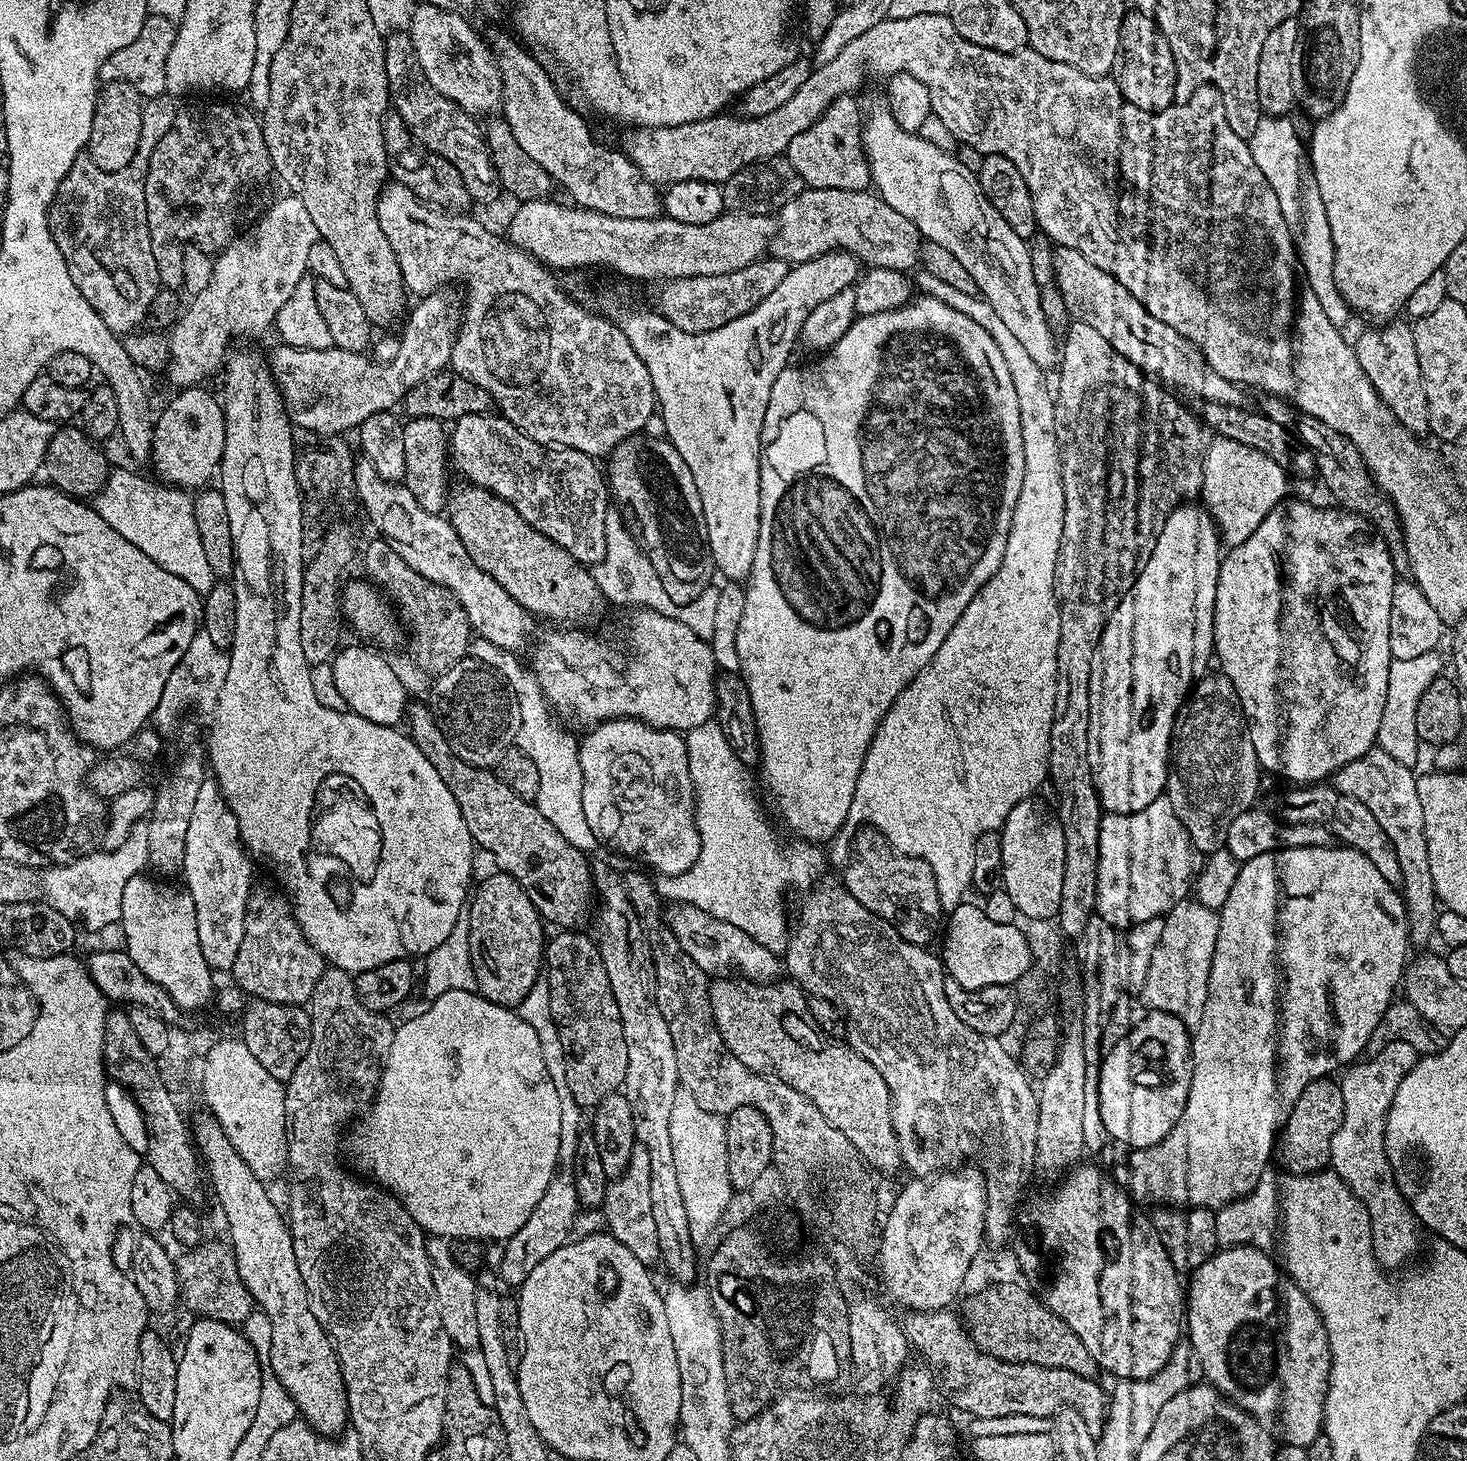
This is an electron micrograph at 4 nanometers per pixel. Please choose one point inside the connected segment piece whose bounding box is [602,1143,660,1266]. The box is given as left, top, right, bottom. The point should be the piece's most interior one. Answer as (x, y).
(627, 1209)

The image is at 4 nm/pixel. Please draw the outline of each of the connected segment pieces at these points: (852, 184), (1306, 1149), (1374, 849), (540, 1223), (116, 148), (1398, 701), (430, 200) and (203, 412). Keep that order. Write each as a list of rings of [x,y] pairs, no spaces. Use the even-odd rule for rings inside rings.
[[[851,99],[835,100],[823,116],[818,118],[808,130],[802,130],[798,138],[790,142],[786,159],[792,168],[810,188],[830,190],[865,190],[872,183],[868,173],[868,161],[860,142],[862,114],[851,104]]]
[[[1335,1079],[1315,1080],[1302,1090],[1298,1102],[1294,1102],[1294,1110],[1290,1110],[1290,1118],[1280,1127],[1280,1135],[1276,1138],[1274,1160],[1283,1171],[1292,1172],[1295,1176],[1309,1176],[1312,1172],[1322,1172],[1330,1164],[1330,1142],[1334,1138],[1334,1130],[1342,1122],[1342,1090]]]
[[[1318,782],[1309,786],[1288,786],[1288,789],[1276,800],[1275,815],[1286,823],[1312,823],[1325,827],[1341,845],[1358,850],[1374,866],[1378,866],[1378,874],[1386,878],[1386,882],[1399,885],[1400,867],[1398,858],[1390,846],[1388,839],[1378,834],[1376,819],[1358,798],[1350,798],[1350,794],[1342,794],[1329,783]]]
[[[557,1174],[553,1176],[550,1186],[546,1186],[546,1194],[542,1194],[542,1199],[538,1206],[534,1206],[534,1214],[526,1218],[522,1230],[518,1230],[514,1235],[509,1236],[503,1248],[508,1252],[504,1259],[504,1276],[508,1280],[523,1280],[528,1274],[528,1270],[540,1260],[542,1256],[554,1254],[562,1245],[569,1243],[573,1235],[572,1227],[576,1224],[576,1211],[581,1211],[582,1205],[576,1188],[572,1185],[572,1177],[568,1174]]]
[[[107,81],[96,93],[94,122],[86,149],[87,155],[92,157],[94,166],[98,166],[98,170],[103,172],[117,172],[129,168],[136,159],[143,125],[144,100],[138,94],[138,90],[134,90],[130,82]]]
[[[1438,650],[1426,651],[1419,657],[1392,660],[1388,668],[1386,703],[1376,735],[1377,747],[1407,768],[1413,769],[1418,760],[1418,747],[1420,747],[1420,741],[1417,738],[1418,702],[1421,701],[1422,694],[1429,688],[1430,683],[1443,675],[1442,668],[1446,666],[1445,659],[1443,662],[1440,655]]]
[[[389,114],[384,117],[384,142],[388,145],[390,176],[393,181],[406,185],[425,204],[445,210],[467,209],[464,207],[468,204],[470,189],[466,186],[458,166],[454,166],[454,162],[450,162],[445,156],[434,154],[423,144],[411,139],[400,116]]]
[[[193,386],[177,391],[176,397],[165,406],[159,409],[156,418],[156,429],[154,430],[154,442],[152,443],[152,460],[160,460],[161,481],[169,485],[183,488],[185,490],[200,490],[209,483],[208,480],[217,475],[220,467],[220,459],[224,453],[226,442],[226,430],[224,429],[224,410],[219,399],[216,400],[207,392],[207,387]]]

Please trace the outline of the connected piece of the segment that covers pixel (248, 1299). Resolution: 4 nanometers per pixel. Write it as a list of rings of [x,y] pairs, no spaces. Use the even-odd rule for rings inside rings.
[[[205,1239],[203,1244],[191,1250],[181,1251],[175,1257],[176,1262],[176,1281],[180,1287],[181,1305],[185,1304],[192,1312],[197,1312],[197,1317],[205,1320],[217,1320],[223,1324],[231,1324],[233,1326],[243,1326],[246,1318],[250,1318],[250,1314],[254,1310],[254,1301],[250,1290],[246,1290],[246,1286],[242,1282],[242,1278],[238,1274],[238,1266],[236,1265],[236,1255],[232,1253],[232,1245],[223,1239],[212,1240]]]

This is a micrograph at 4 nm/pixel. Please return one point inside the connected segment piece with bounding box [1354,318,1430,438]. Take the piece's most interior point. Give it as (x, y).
(1386, 353)

